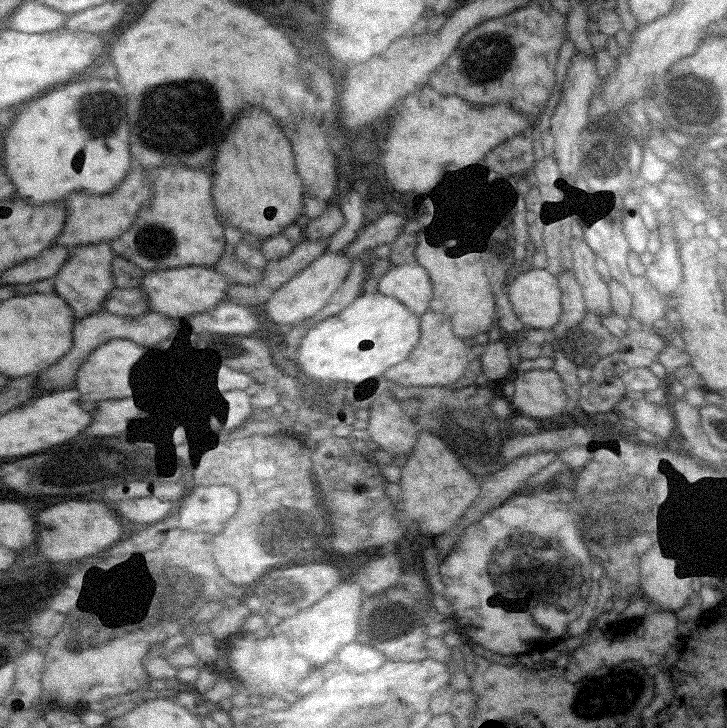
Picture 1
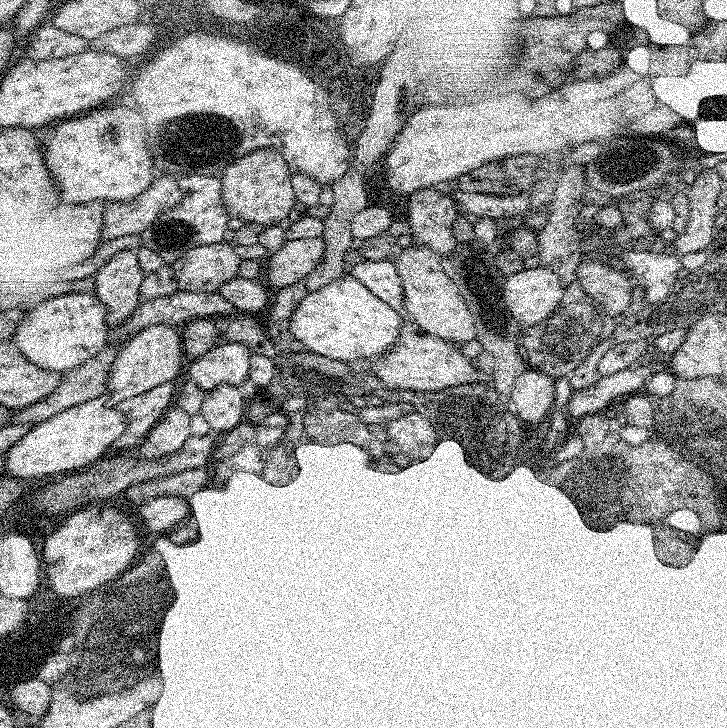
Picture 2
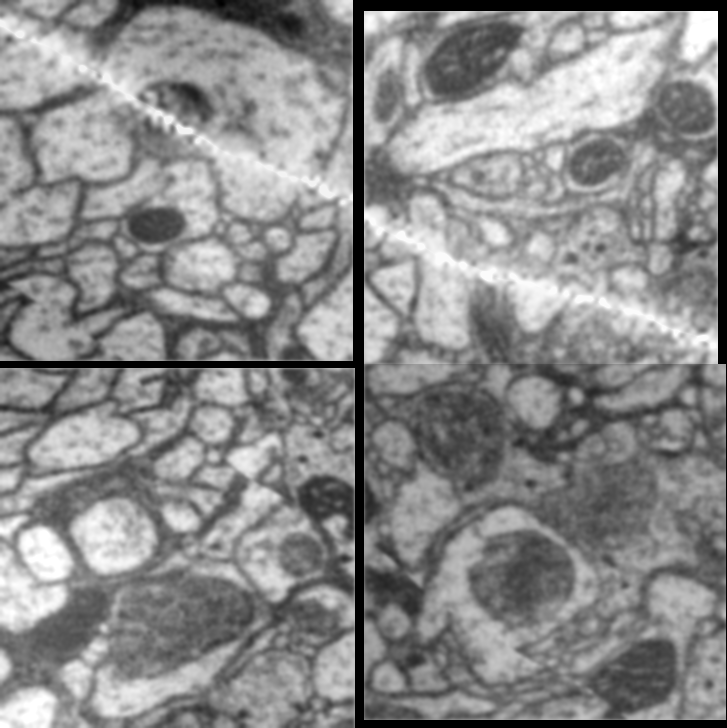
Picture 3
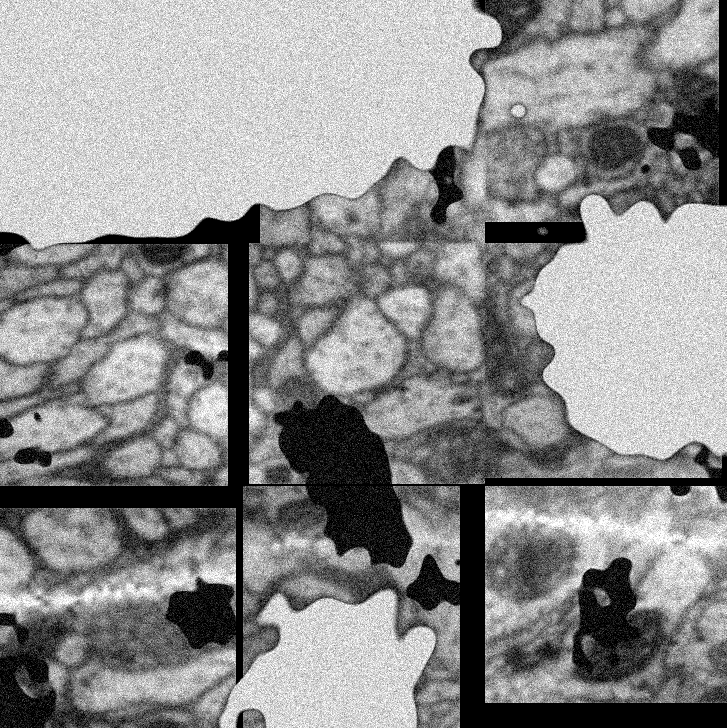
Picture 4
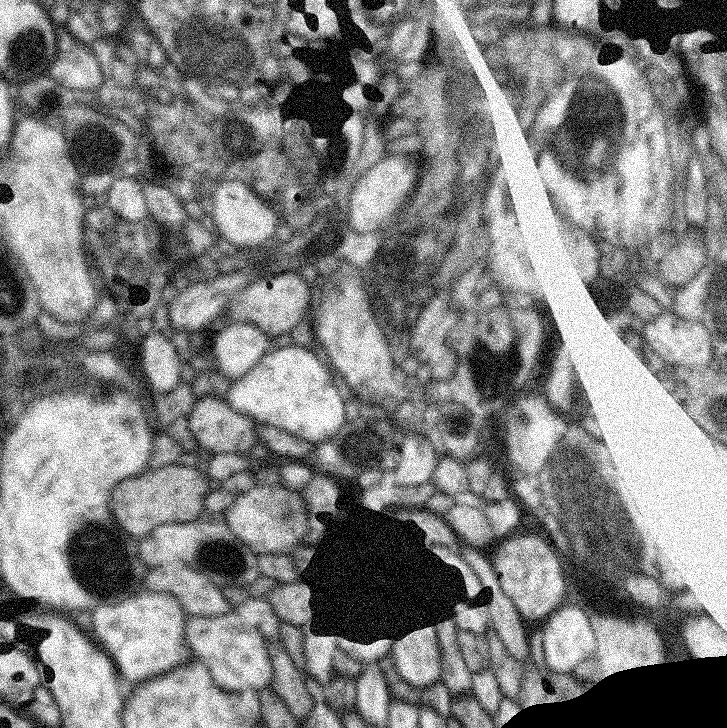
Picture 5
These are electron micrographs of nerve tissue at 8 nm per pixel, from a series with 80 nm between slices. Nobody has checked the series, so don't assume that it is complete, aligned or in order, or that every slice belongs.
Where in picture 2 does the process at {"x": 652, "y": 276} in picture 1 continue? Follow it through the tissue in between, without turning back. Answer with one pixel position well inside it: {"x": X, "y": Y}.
{"x": 703, "y": 192}

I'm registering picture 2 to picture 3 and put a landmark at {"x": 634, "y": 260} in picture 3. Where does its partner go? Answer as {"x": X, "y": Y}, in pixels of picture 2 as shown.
{"x": 668, "y": 254}

